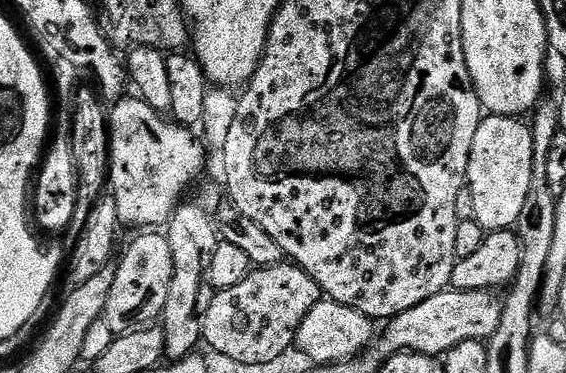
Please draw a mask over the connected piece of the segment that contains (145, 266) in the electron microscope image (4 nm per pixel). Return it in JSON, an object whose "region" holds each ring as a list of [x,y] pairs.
{"region":[[[144,231],[136,235],[129,243],[124,258],[118,261],[110,299],[106,299],[102,320],[110,323],[112,334],[133,333],[155,326],[163,315],[173,277],[174,259],[170,255],[167,236],[160,231]]]}

